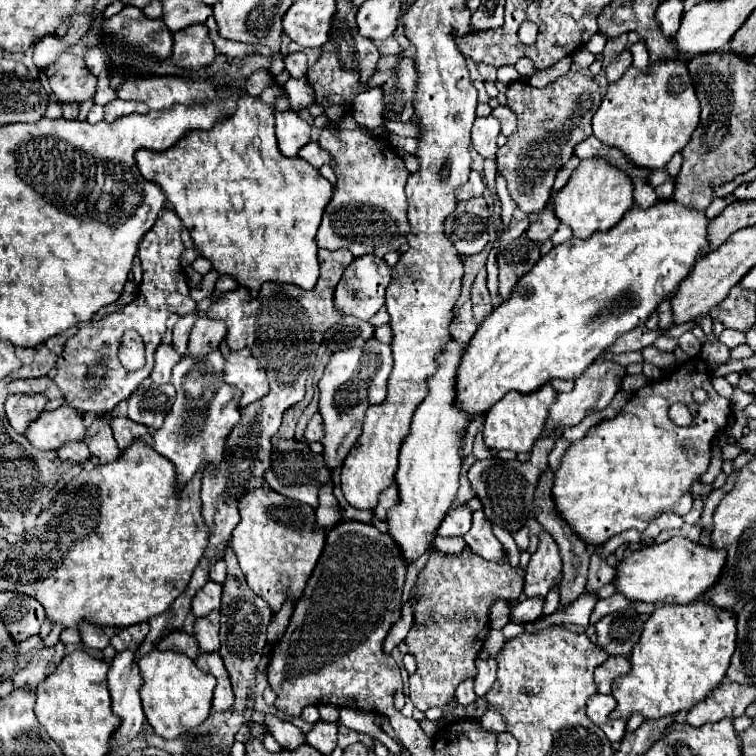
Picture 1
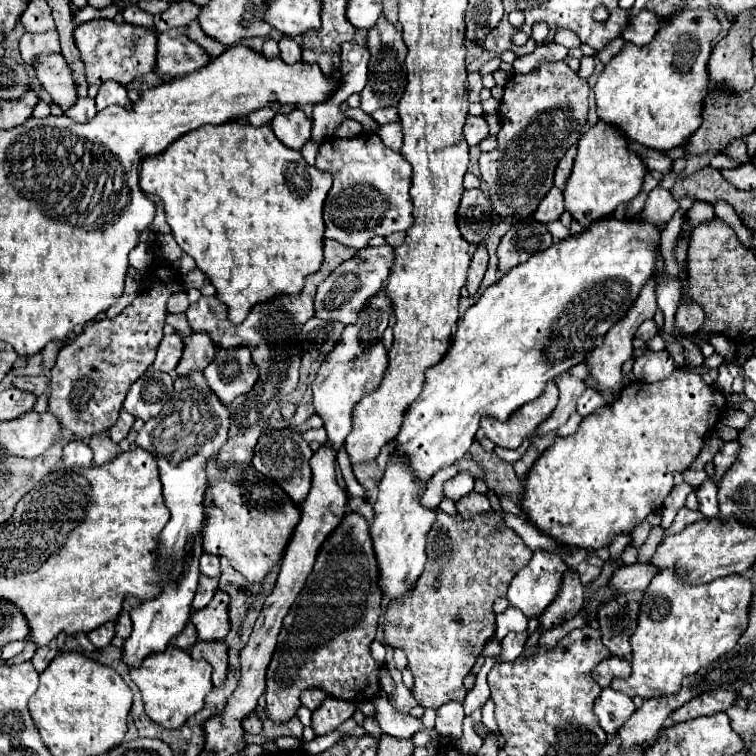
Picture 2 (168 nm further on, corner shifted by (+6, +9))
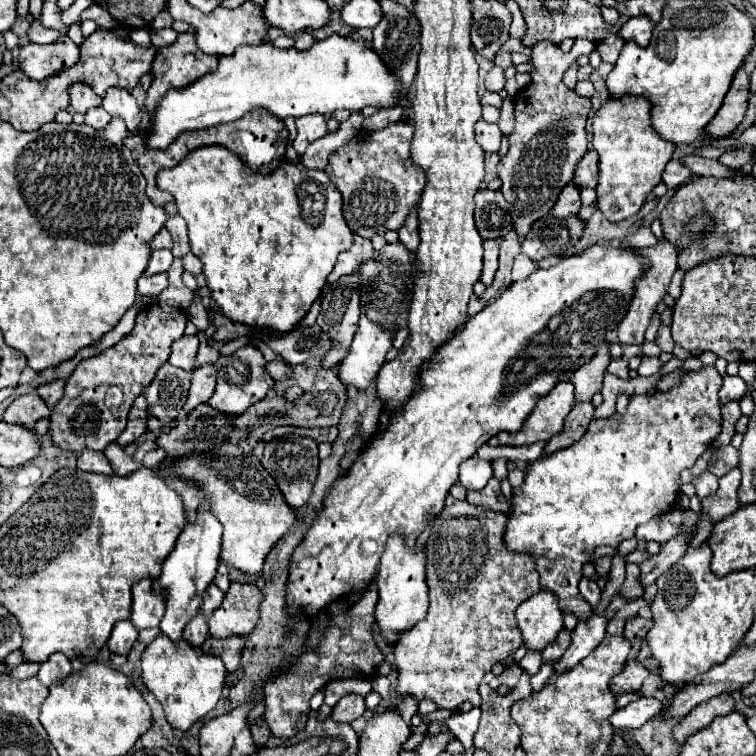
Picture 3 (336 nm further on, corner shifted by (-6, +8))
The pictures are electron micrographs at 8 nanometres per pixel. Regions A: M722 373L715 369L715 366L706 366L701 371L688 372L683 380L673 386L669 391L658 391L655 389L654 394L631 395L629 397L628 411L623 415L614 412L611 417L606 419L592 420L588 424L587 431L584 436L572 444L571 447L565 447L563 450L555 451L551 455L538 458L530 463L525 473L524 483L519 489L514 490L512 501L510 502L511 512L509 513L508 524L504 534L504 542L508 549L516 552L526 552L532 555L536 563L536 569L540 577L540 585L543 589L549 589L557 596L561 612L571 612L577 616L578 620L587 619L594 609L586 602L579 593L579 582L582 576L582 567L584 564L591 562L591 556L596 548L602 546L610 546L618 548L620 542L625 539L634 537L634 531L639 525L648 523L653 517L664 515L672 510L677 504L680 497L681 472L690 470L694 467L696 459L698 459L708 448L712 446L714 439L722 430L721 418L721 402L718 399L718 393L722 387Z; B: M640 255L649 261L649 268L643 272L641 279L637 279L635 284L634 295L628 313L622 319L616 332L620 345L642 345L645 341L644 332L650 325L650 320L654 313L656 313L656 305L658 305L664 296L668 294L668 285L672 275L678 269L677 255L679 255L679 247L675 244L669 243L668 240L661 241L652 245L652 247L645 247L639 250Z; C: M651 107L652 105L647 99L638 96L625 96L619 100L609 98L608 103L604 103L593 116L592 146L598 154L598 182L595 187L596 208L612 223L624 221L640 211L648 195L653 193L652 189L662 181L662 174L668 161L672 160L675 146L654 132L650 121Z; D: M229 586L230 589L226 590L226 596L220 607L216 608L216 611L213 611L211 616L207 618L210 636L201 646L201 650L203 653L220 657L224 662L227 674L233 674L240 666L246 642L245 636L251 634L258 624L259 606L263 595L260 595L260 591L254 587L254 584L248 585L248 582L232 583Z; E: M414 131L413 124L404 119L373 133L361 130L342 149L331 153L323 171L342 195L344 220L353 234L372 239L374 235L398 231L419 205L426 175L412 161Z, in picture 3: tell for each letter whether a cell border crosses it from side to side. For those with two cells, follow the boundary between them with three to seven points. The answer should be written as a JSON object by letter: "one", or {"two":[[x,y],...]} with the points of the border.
{"A":"one","B":"one","C":"one","D":{"two":[[210,636],[216,638],[225,638],[235,634],[244,636]]},"E":"one"}

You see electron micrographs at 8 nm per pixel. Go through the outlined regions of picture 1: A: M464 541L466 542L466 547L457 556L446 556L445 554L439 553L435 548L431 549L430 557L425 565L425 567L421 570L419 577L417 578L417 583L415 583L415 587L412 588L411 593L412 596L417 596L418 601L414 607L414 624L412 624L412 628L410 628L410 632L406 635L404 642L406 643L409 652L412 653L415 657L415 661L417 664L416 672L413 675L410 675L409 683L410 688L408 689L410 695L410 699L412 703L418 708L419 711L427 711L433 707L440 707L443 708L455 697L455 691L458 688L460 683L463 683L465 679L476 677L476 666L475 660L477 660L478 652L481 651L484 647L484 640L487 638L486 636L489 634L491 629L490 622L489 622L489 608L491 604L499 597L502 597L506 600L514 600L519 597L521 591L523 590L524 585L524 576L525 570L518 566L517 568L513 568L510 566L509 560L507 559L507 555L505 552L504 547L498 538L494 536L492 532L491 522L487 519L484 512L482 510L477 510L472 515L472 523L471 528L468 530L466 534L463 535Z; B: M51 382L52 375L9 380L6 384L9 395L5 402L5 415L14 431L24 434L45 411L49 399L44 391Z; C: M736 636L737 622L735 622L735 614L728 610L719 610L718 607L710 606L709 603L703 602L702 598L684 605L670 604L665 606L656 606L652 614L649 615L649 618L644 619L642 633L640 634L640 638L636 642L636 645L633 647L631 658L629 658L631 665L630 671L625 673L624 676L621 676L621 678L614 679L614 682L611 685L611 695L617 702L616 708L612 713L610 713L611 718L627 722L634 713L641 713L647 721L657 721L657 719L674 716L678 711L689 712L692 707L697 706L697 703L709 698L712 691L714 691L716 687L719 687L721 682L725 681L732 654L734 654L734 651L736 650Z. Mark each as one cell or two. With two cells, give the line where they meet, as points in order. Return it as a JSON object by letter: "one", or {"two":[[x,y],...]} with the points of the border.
{"A":{"two":[[466,546],[482,558],[488,560],[503,561],[506,557]]},"B":{"two":[[9,394],[35,392],[43,394]]},"C":"one"}

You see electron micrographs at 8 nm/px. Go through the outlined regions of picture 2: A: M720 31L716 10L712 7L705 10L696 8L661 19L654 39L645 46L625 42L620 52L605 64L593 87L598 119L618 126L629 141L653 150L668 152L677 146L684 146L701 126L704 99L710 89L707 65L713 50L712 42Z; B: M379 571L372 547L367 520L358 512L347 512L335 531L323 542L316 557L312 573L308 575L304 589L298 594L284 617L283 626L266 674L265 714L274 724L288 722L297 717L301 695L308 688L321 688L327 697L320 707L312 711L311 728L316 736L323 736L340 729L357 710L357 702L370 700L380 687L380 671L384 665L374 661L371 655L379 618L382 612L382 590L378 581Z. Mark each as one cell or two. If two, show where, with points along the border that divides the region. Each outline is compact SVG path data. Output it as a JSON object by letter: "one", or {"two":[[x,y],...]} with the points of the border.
{"A":"one","B":{"two":[[327,695],[342,699],[356,703]]}}

